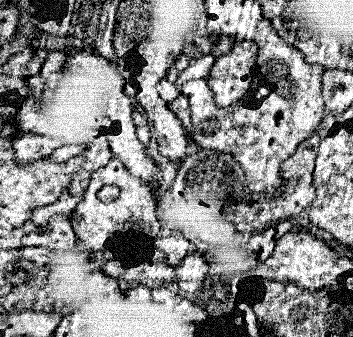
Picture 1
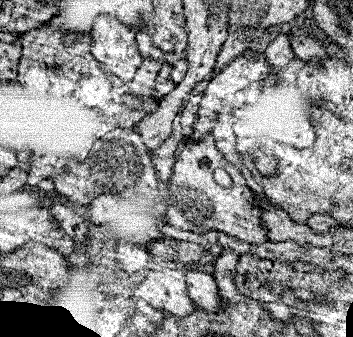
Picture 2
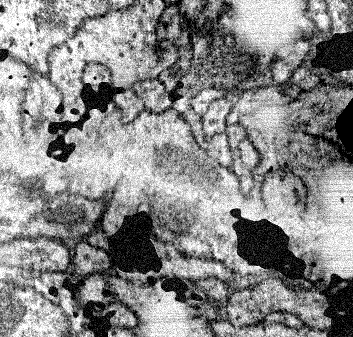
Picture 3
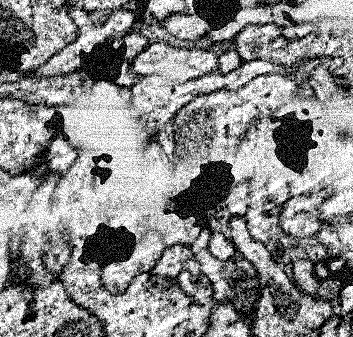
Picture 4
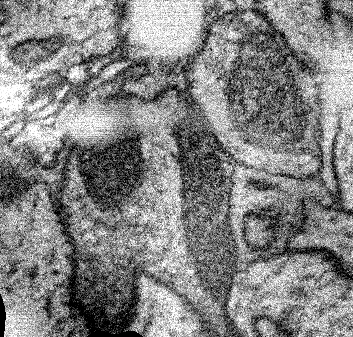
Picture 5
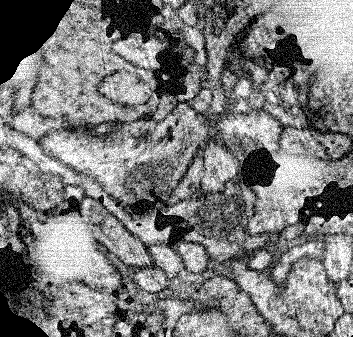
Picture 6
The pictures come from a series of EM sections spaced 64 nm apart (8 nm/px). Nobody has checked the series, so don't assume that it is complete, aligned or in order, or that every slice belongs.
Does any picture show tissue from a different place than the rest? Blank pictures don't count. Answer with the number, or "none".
5

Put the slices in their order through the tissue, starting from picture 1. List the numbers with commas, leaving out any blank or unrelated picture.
1, 2, 6, 4, 3

